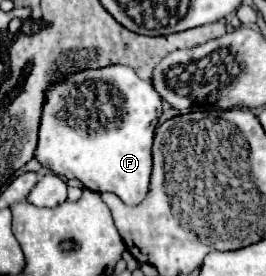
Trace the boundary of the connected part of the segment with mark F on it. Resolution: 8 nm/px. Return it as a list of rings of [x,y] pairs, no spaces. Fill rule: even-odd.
[[[114,64],[90,70],[90,90],[78,90],[76,78],[72,82],[70,74],[46,90],[36,160],[58,176],[80,180],[88,190],[112,192],[128,206],[140,204],[150,192],[152,140],[160,116],[160,94],[152,82],[138,78],[130,66]],[[88,108],[96,116],[98,126],[104,118],[106,130],[98,128],[98,132],[88,132]]]

